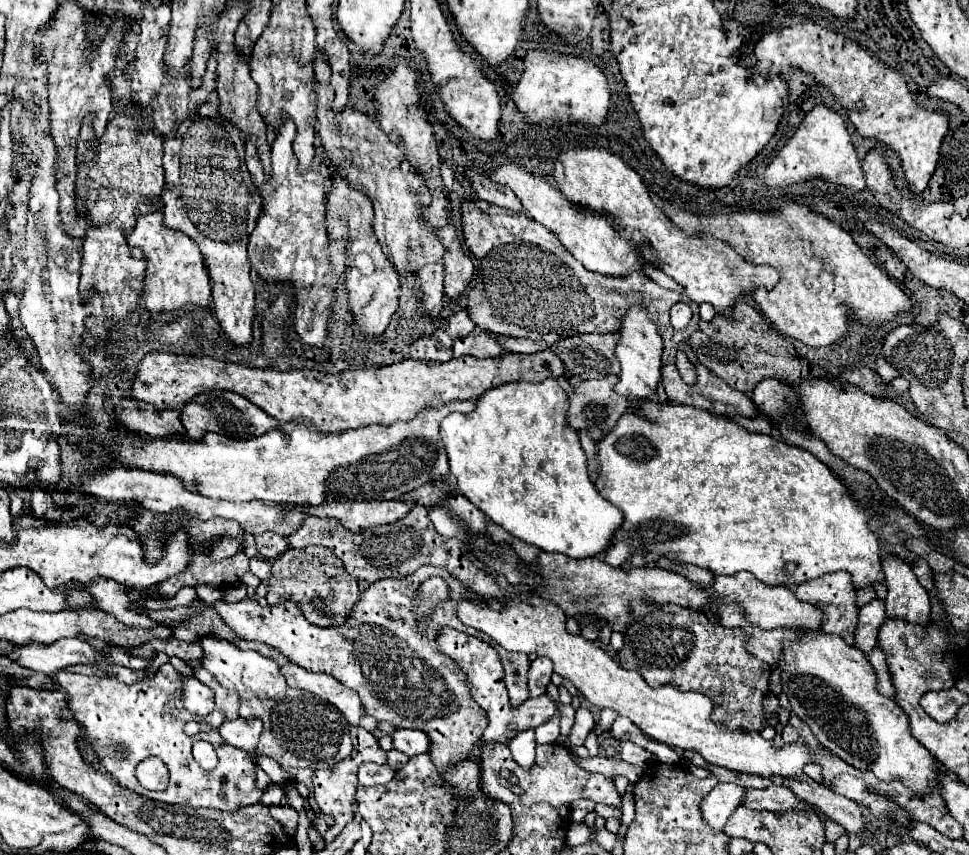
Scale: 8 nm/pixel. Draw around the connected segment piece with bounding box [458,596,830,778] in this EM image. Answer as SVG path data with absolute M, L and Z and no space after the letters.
M532 596L528 602L516 598L502 598L506 604L504 612L492 612L488 608L476 608L472 602L462 600L458 604L458 618L490 638L494 638L502 648L524 654L546 656L554 662L554 672L562 678L568 678L590 704L598 708L612 708L620 716L630 718L644 734L650 738L668 744L670 748L686 750L692 748L706 758L706 762L724 766L728 770L756 774L762 778L782 776L794 778L804 774L806 764L816 764L818 754L830 754L828 748L820 746L820 750L810 748L804 740L794 744L784 744L782 748L774 748L772 740L760 736L758 730L734 728L730 730L722 722L714 722L714 700L702 692L682 692L674 684L664 684L660 688L650 688L646 680L638 674L638 670L622 668L606 650L598 648L596 642L590 642L582 636L572 636L566 632L566 614L560 606Z

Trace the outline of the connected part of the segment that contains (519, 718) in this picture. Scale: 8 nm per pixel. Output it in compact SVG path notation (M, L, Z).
M442 628L438 632L438 646L444 654L448 654L450 658L456 658L456 662L468 670L468 678L472 684L472 694L474 700L488 712L488 726L484 732L484 740L490 742L510 742L516 732L528 730L528 728L538 728L540 724L544 724L546 720L550 720L556 710L558 710L558 702L554 702L548 694L542 694L538 698L528 698L524 704L520 704L518 708L512 708L508 702L508 694L506 694L504 679L504 670L498 652L482 642L480 638L468 636L464 632L458 630L450 630L450 628Z

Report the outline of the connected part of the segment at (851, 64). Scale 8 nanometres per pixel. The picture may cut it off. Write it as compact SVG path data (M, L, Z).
M808 20L764 34L749 60L758 70L768 70L771 77L781 78L782 71L788 67L802 68L812 74L816 82L826 86L840 100L862 136L876 138L898 152L912 192L922 192L928 186L940 156L942 138L948 130L948 116L916 104L904 76L876 58L868 48Z

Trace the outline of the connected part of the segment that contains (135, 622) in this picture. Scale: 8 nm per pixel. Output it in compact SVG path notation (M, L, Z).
M96 578L92 584L86 586L86 590L94 596L96 608L114 614L120 622L128 626L146 626L146 628L156 626L156 622L152 622L148 616L132 610L134 602L126 596L126 586L118 582L110 582L106 578Z

